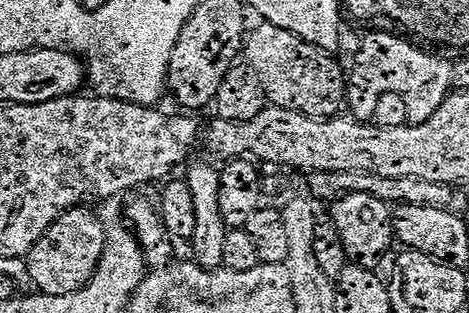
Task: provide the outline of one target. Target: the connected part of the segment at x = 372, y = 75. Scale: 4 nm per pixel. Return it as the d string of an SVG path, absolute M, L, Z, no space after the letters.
M371 32L352 61L346 91L347 114L358 123L369 122L382 95L398 94L406 106L409 124L420 125L434 115L449 96L453 64L422 52L421 48L395 34Z

